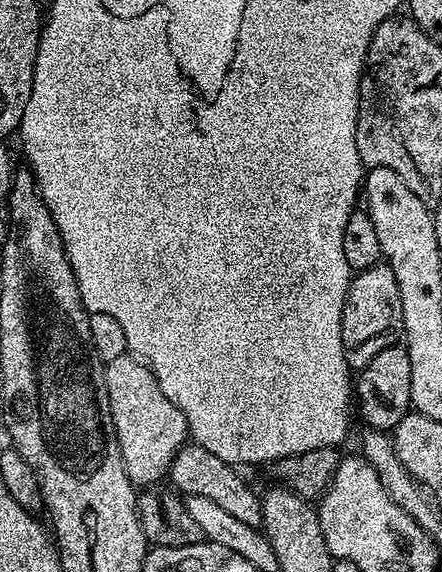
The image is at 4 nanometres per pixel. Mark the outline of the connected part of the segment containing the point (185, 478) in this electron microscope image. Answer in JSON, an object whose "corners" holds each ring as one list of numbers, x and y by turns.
{"corners":[[189,442,181,447,180,452,174,457,174,461,168,469,167,478,172,479,173,485,171,484,171,486,181,496,210,497,210,501,222,505,222,509,226,509,226,513,238,517,238,521,243,521,245,525,251,527,260,527,264,522,261,496,255,495,248,488,247,481,236,471,239,470,233,464,222,461,222,457,214,457,214,453,210,453,210,449,202,449,197,443]]}

